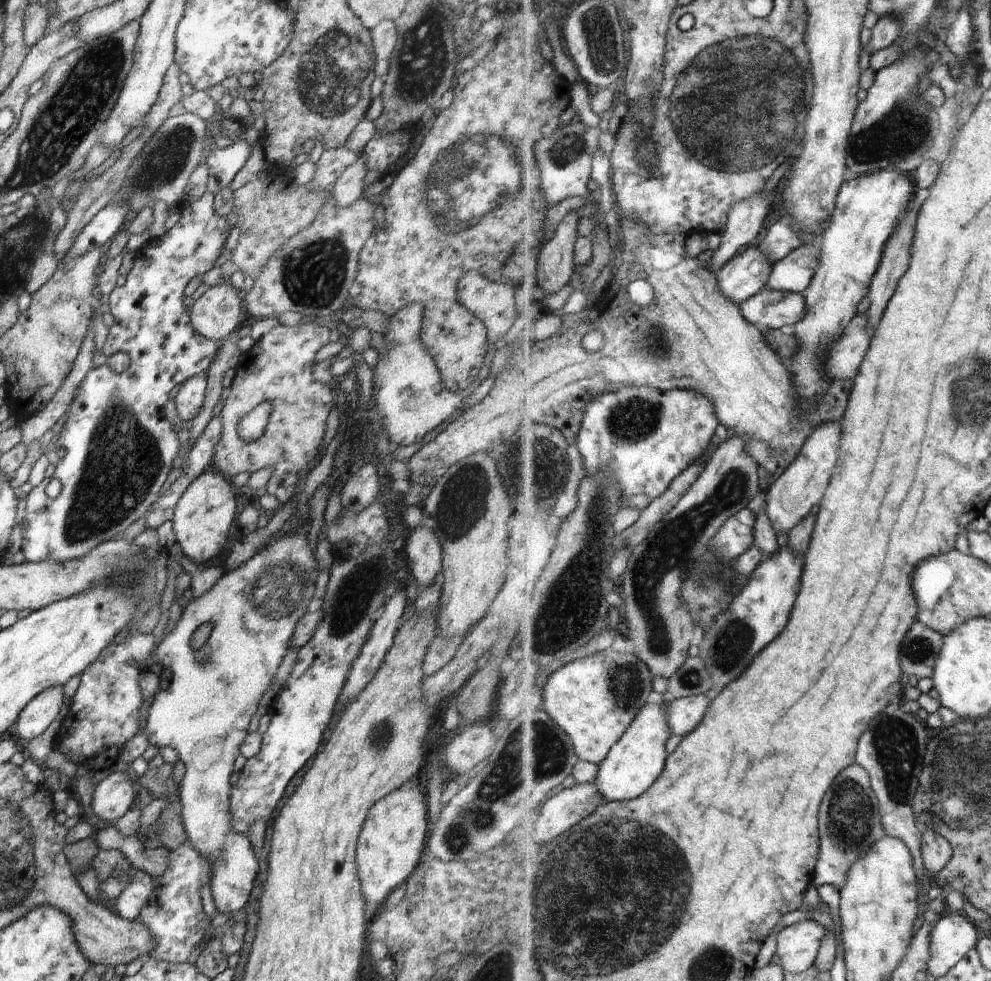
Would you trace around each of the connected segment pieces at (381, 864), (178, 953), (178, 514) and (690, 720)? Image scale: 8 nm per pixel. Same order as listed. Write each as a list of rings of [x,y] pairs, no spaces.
[[[415,781],[402,786],[402,788],[398,788],[398,790],[394,790],[394,792],[390,792],[388,796],[384,796],[384,799],[378,800],[370,808],[357,841],[355,864],[364,902],[367,905],[371,904],[372,909],[378,911],[382,908],[392,890],[398,888],[398,886],[401,886],[408,880],[414,868],[425,857],[425,844],[429,829],[431,828],[430,826],[427,812],[427,798],[417,788]]]
[[[184,840],[176,850],[170,851],[168,867],[161,876],[152,878],[154,892],[136,922],[142,922],[152,932],[152,936],[156,936],[156,948],[148,954],[148,958],[156,958],[168,964],[182,964],[188,963],[189,956],[204,938],[208,937],[208,944],[219,931],[211,931],[212,920],[204,912],[199,891],[212,880],[212,864],[200,856],[190,840]]]
[[[209,468],[188,486],[176,504],[171,523],[177,543],[182,547],[183,554],[197,566],[203,567],[204,563],[225,550],[228,530],[232,527],[238,506],[235,495],[236,488],[232,480],[227,480],[220,472]]]
[[[666,693],[669,702],[669,719],[675,734],[688,736],[693,733],[706,718],[711,700],[705,695],[676,697]]]

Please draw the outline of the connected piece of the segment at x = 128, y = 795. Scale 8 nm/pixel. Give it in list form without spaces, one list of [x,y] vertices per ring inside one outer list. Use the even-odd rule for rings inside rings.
[[[116,768],[102,780],[92,796],[93,817],[100,817],[108,823],[118,821],[130,809],[136,800],[135,778],[126,776]]]

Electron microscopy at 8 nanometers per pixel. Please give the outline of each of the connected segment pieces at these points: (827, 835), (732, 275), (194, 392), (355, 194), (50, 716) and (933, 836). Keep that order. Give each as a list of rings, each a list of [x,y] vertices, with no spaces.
[[[854,763],[848,770],[844,770],[832,790],[828,792],[824,804],[822,804],[822,814],[820,814],[820,835],[821,835],[821,856],[818,867],[816,868],[816,876],[814,885],[816,887],[822,885],[832,885],[834,888],[842,889],[846,886],[846,878],[850,874],[850,868],[868,854],[870,848],[874,848],[882,838],[886,838],[887,831],[883,824],[882,812],[880,812],[880,801],[876,791],[871,783],[871,774],[860,763]]]
[[[758,245],[730,260],[718,272],[722,292],[738,305],[763,292],[770,282],[775,263]]]
[[[197,375],[182,383],[174,402],[176,402],[176,411],[184,420],[193,420],[202,409],[208,380],[205,375]]]
[[[360,154],[358,160],[350,164],[330,188],[330,194],[338,208],[348,208],[363,198],[366,174],[366,160]]]
[[[52,686],[32,698],[15,723],[15,740],[24,746],[54,722],[64,703],[63,686]]]
[[[927,827],[924,828],[923,856],[930,874],[942,872],[954,857],[954,850],[951,842],[942,834]]]

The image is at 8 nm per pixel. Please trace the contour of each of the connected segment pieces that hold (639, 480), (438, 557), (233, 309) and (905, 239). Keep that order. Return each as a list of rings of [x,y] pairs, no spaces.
[[[622,386],[613,391],[607,390],[588,404],[577,447],[588,476],[598,476],[598,472],[606,472],[606,468],[610,468],[620,482],[622,494],[630,497],[644,494],[653,501],[664,496],[672,482],[684,474],[691,464],[705,457],[715,442],[716,430],[720,424],[722,422],[716,414],[716,404],[702,392],[692,389],[665,391],[650,386]]]
[[[420,526],[408,531],[409,542],[401,548],[408,575],[417,585],[428,588],[442,570],[442,548],[430,529]]]
[[[221,282],[194,301],[189,316],[195,332],[220,344],[226,342],[245,317],[237,293],[232,285]]]
[[[930,189],[918,190],[917,199],[914,201],[912,208],[909,208],[908,214],[904,216],[904,220],[900,222],[900,228],[896,230],[896,234],[892,236],[892,242],[888,244],[880,271],[876,274],[875,280],[872,282],[870,294],[868,294],[868,299],[870,300],[870,308],[868,311],[870,318],[868,318],[868,320],[870,320],[872,330],[876,330],[878,326],[880,326],[880,322],[882,322],[882,318],[892,301],[894,294],[898,292],[900,280],[902,280],[904,274],[910,270],[910,264],[912,264],[912,248],[914,248],[914,238],[916,238],[918,214],[920,214],[920,208],[922,208],[922,204],[926,202],[928,196],[930,196]]]

